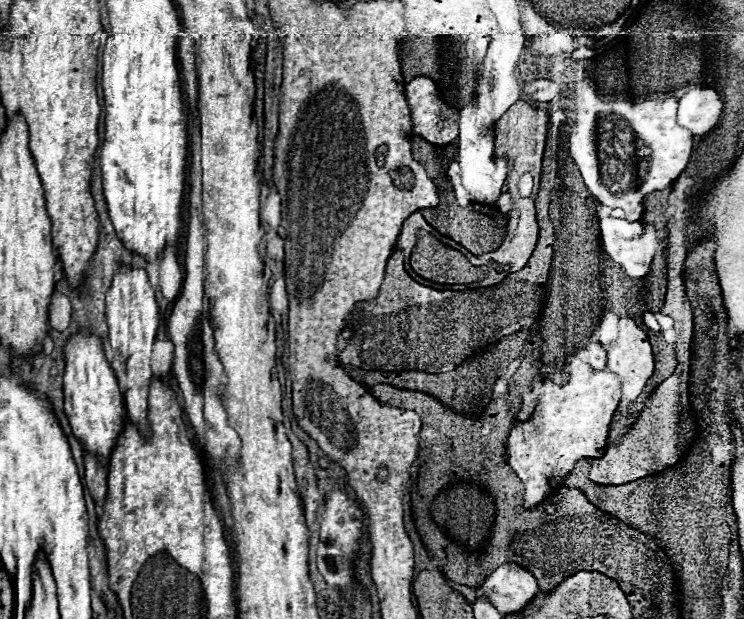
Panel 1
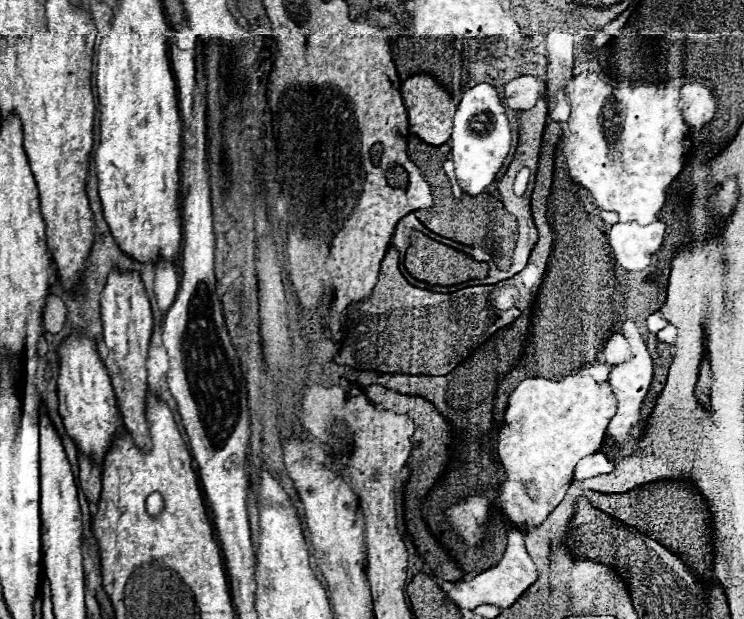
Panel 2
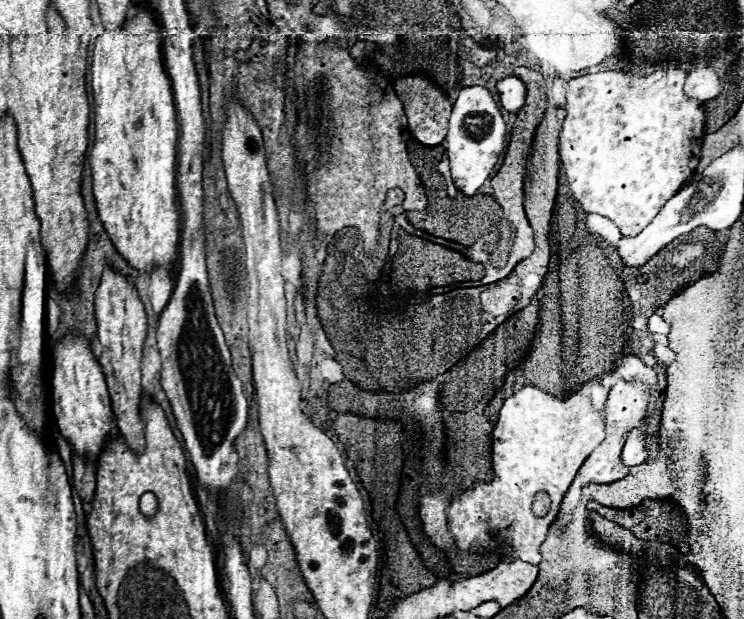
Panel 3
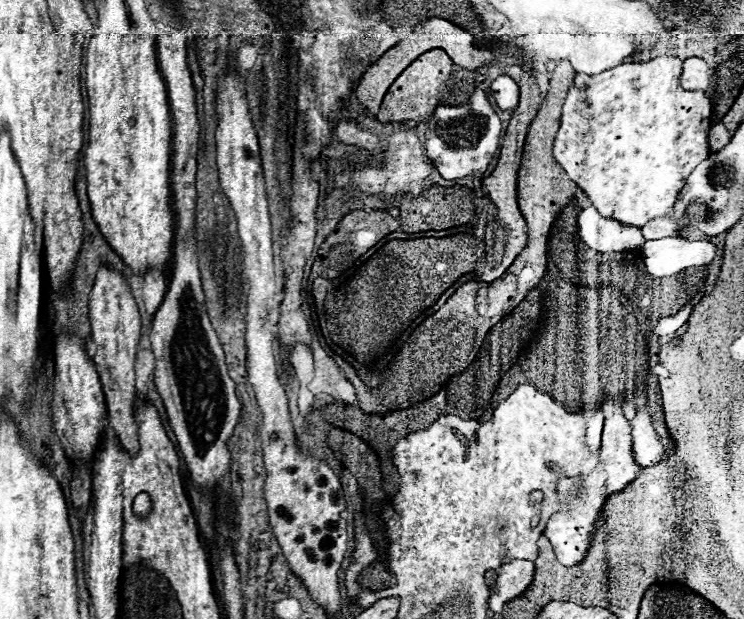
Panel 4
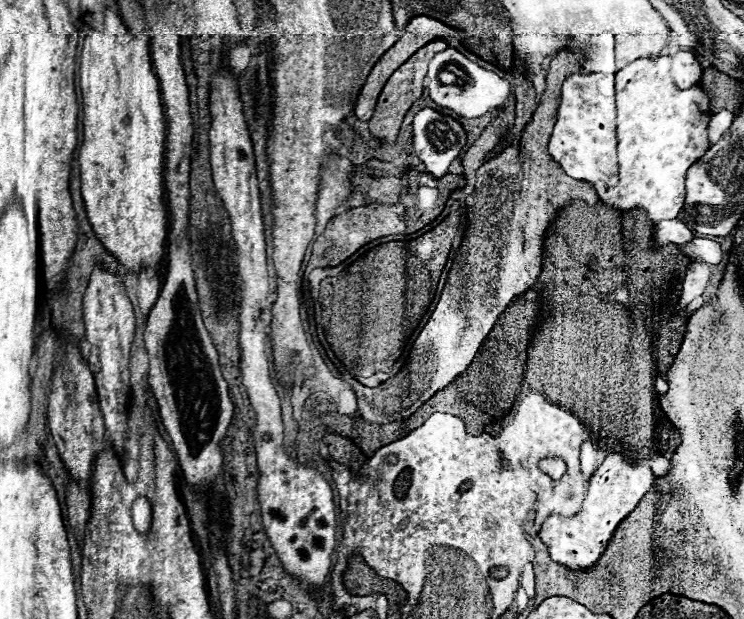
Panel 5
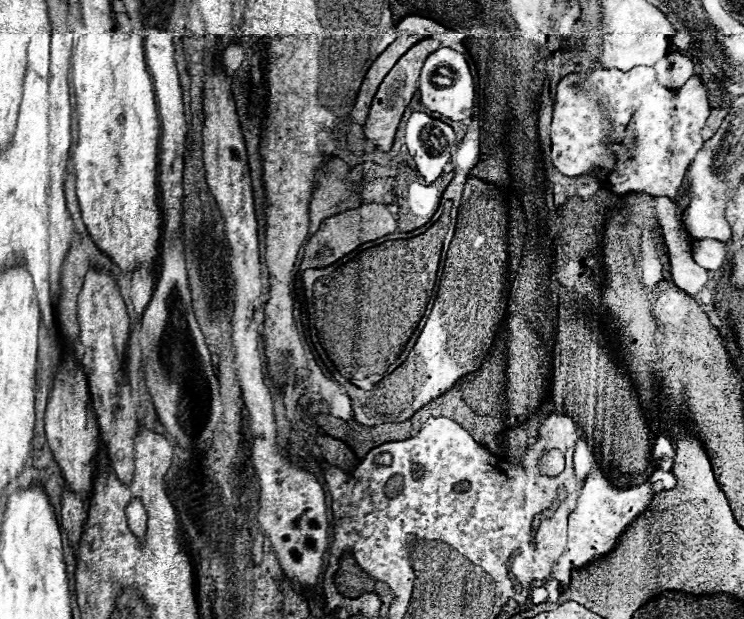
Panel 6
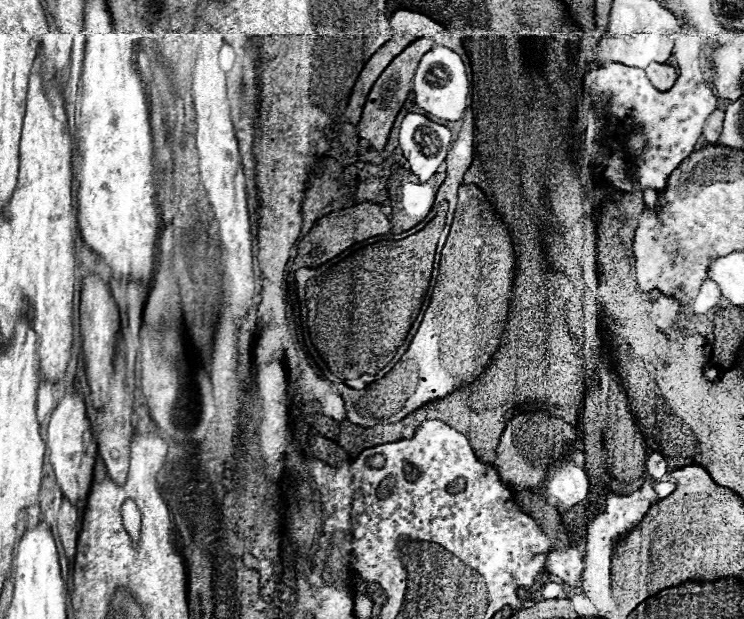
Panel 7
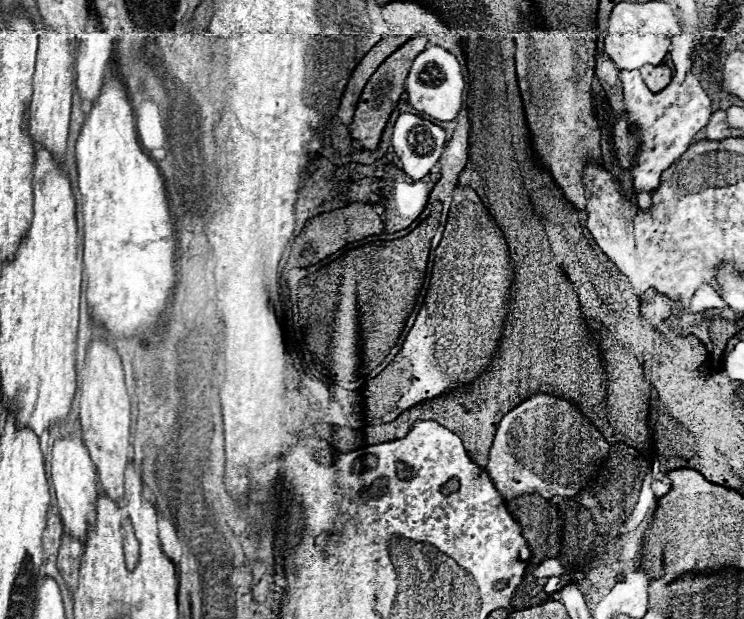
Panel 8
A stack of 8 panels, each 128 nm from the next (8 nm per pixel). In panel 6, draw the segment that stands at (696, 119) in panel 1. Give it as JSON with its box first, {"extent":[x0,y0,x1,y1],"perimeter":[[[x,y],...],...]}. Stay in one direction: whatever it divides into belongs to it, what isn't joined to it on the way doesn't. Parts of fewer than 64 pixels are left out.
{"extent":[654,52,694,90],"perimeter":[[[672,52],[666,58],[662,58],[654,66],[654,70],[656,70],[656,80],[662,86],[674,90],[674,88],[682,86],[682,82],[686,82],[686,78],[690,78],[694,74],[694,64],[688,56]]]}

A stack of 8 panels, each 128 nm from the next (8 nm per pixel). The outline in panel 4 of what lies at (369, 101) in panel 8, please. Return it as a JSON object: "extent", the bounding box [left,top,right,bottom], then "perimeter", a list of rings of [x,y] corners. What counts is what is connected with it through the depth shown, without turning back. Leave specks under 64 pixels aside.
{"extent":[378,48,452,123],"perimeter":[[[432,48],[428,52],[424,52],[422,56],[418,56],[388,88],[382,106],[380,106],[378,119],[382,123],[393,120],[418,120],[422,116],[432,116],[433,102],[435,100],[435,109],[440,104],[444,105],[444,98],[450,96],[448,90],[448,76],[452,70],[452,60],[450,56],[444,54],[442,48]]]}

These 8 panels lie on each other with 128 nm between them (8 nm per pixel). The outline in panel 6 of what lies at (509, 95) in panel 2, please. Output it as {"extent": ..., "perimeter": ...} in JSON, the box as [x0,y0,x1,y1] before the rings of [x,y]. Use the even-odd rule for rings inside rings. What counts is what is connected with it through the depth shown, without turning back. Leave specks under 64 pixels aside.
{"extent":[418,48,474,120],"perimeter":[[[438,48],[436,52],[432,52],[424,66],[422,66],[422,72],[420,72],[420,82],[418,82],[418,90],[420,90],[420,100],[422,104],[432,110],[432,112],[438,112],[442,116],[448,116],[450,120],[464,120],[464,118],[470,118],[472,116],[472,106],[474,106],[474,86],[472,86],[472,74],[470,74],[470,68],[468,68],[468,62],[464,58],[464,54],[452,50],[452,48]],[[442,68],[448,68],[452,74],[450,78],[454,80],[450,86],[438,86],[432,82],[432,76],[438,74],[438,70]]]}

